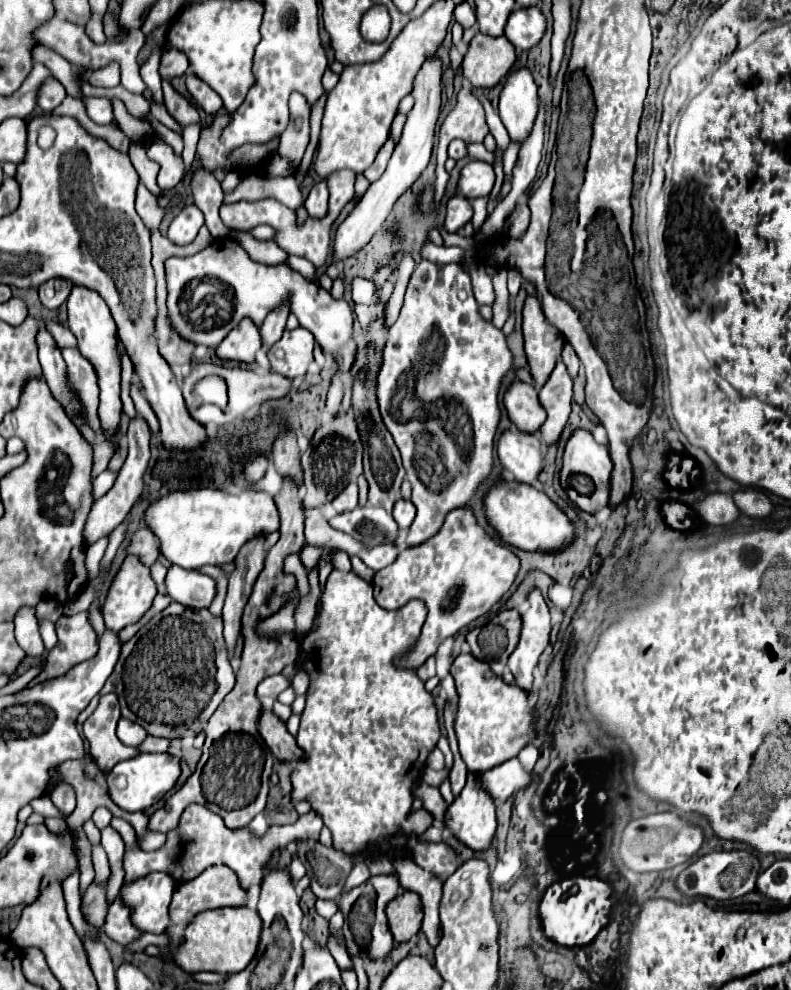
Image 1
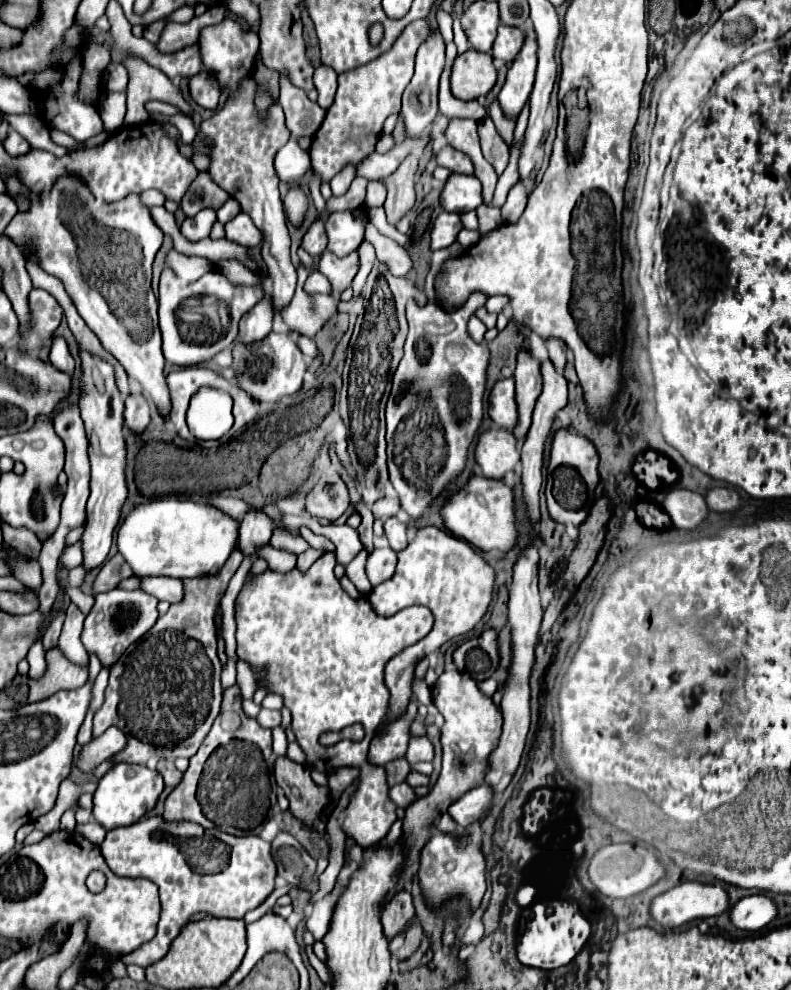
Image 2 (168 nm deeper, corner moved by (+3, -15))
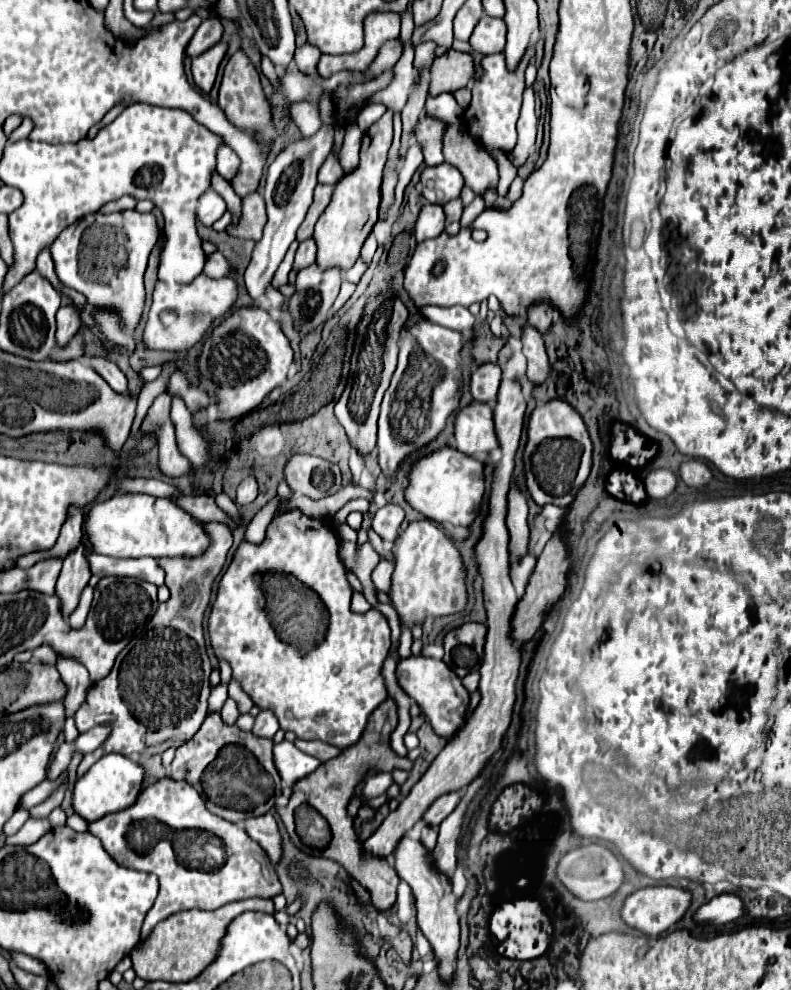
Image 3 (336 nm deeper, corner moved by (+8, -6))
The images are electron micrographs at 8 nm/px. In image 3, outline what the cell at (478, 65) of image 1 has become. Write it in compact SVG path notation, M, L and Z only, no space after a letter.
M448 50L446 54L434 58L430 66L430 96L464 88L474 72L474 60L470 54Z

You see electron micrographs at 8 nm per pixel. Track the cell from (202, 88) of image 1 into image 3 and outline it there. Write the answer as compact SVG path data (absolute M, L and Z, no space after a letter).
M218 42L216 46L212 46L210 50L206 50L204 54L200 54L192 60L192 78L204 94L208 94L212 90L218 66L220 66L226 50L228 50L228 44Z

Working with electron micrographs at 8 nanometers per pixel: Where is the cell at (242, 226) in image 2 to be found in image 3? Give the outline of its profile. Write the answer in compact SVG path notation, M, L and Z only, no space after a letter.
M254 192L242 200L242 218L238 224L228 226L228 234L258 242L266 224L266 204L262 194Z

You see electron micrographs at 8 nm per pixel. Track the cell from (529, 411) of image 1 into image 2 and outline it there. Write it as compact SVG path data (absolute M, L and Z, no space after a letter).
M499 379L491 389L489 397L489 417L495 425L503 429L515 429L517 419L517 401L515 401L515 381L513 379Z

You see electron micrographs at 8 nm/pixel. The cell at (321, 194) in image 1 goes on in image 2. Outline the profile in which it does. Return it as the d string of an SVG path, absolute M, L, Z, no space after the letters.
M321 217L317 221L313 221L311 227L307 229L307 233L303 237L303 247L313 257L317 257L317 255L321 255L325 251L327 235L325 235L325 223L323 223Z

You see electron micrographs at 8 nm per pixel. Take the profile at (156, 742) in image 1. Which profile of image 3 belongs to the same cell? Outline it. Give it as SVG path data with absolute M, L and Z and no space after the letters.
M64 772L56 782L48 782L48 780L44 780L44 782L40 782L38 786L34 786L32 790L28 790L26 794L22 794L22 798L18 800L18 808L22 808L22 810L30 810L32 806L44 802L44 798L48 798L48 794L52 794L52 790L56 788L56 784L60 784L60 780L62 780L64 776L66 776L66 772Z

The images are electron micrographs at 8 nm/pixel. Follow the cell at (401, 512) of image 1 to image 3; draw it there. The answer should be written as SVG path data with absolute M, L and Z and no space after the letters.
M386 504L382 506L374 518L372 518L372 528L376 534L380 534L384 540L394 542L398 536L398 528L404 520L404 510L396 504Z

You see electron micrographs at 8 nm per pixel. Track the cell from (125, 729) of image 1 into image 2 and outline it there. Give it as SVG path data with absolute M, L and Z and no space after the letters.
M109 727L101 737L93 737L91 743L83 747L79 757L79 769L93 771L101 761L123 751L125 745L127 745L127 737L117 727Z

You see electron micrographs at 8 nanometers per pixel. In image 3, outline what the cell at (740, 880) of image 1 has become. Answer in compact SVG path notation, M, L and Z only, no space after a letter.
M672 886L642 888L624 900L620 916L630 928L648 936L660 936L684 916L690 898L690 892Z

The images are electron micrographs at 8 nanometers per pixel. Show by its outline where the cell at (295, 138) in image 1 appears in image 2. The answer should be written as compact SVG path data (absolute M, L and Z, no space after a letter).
M281 79L279 105L285 111L285 125L295 141L301 137L313 137L323 123L325 111L313 103L305 91L299 91L299 87L293 87L287 79Z

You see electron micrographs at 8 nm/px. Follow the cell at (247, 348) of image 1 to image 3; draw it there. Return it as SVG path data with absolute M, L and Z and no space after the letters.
M322 126L314 136L300 138L300 140L288 144L276 156L276 160L270 164L268 176L266 176L266 188L264 188L268 224L264 228L262 240L256 242L250 266L244 274L246 288L252 296L252 300L258 300L260 296L264 296L264 290L272 282L272 276L274 276L276 268L280 266L288 246L296 240L296 230L302 224L308 206L312 204L312 194L314 194L316 184L318 184L318 180L316 180L318 170L332 150L332 140L334 140L334 128Z

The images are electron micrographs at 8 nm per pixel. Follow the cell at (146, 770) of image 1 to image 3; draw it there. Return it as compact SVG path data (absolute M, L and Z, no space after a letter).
M104 754L84 776L76 780L72 794L74 812L80 814L84 820L94 822L104 814L124 810L132 806L136 794L142 790L142 778L144 778L144 768L140 764L128 760L122 754Z

